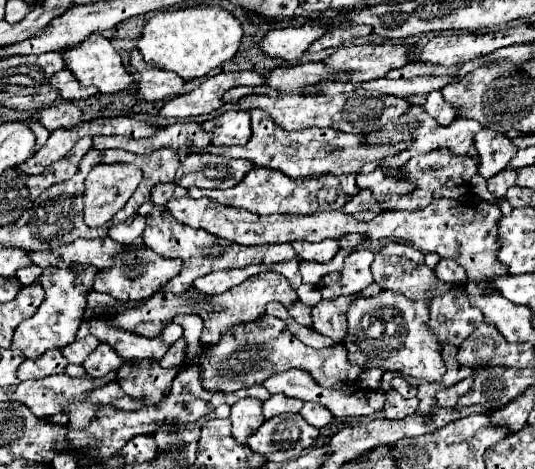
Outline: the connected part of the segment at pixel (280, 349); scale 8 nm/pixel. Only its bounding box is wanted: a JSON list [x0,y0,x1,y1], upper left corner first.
[199,316,363,392]

